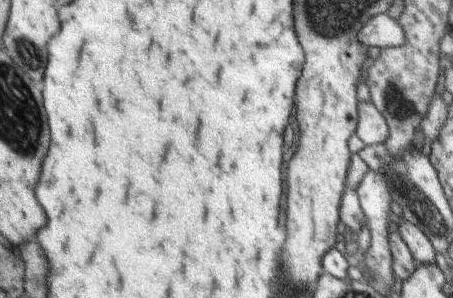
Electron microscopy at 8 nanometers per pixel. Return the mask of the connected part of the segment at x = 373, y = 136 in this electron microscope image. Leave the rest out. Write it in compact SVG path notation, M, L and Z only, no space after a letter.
M362 101L359 104L356 136L365 145L384 143L389 136L389 127L385 117L371 101Z

